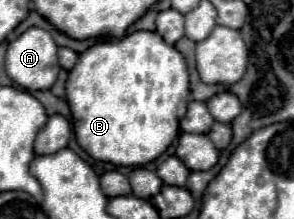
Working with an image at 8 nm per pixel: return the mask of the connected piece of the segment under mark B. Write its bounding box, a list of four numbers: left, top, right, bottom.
[67,32,189,166]

